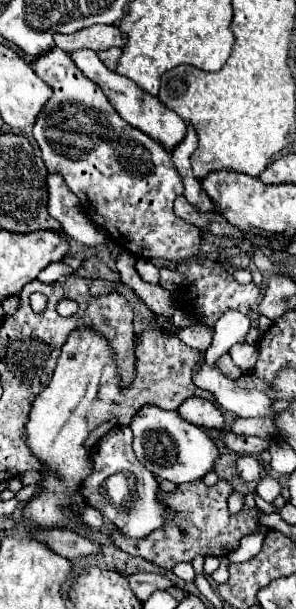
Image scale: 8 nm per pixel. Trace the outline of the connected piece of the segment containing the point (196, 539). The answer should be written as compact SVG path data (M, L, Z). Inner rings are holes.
M202 481L182 483L176 485L174 491L158 493L158 499L164 501L164 505L170 511L176 511L178 517L172 521L166 521L162 529L156 529L154 533L142 537L142 539L130 539L122 537L116 529L110 531L110 541L124 553L130 553L134 557L142 557L162 569L172 569L180 561L192 561L196 555L210 555L210 557L224 557L230 551L234 551L240 545L240 539L254 533L258 529L260 511L256 507L242 509L236 515L228 513L226 499L232 493L232 485L228 481L218 481L214 487L204 485ZM184 529L184 533L180 533Z

